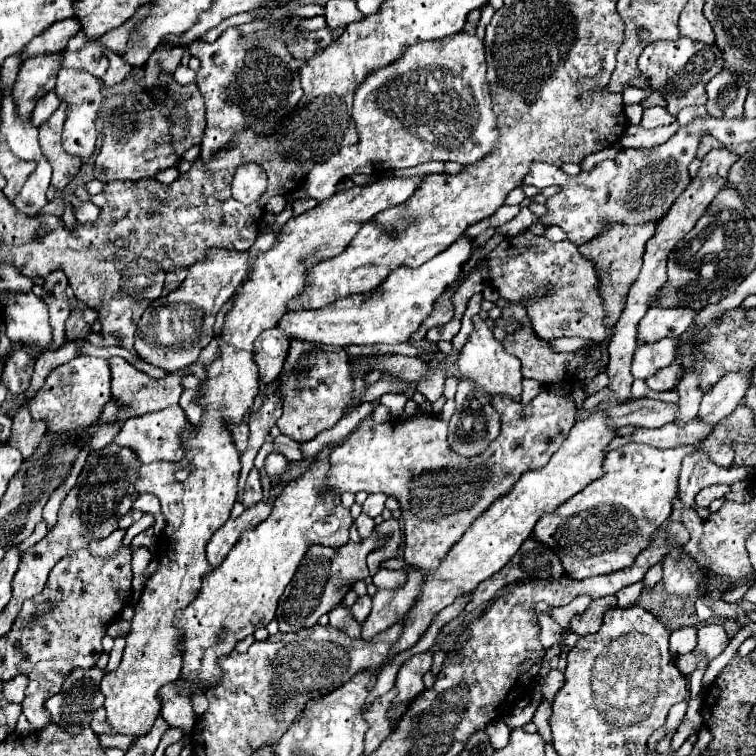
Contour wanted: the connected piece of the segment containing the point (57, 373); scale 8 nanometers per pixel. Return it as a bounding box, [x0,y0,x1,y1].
[28,355,110,441]

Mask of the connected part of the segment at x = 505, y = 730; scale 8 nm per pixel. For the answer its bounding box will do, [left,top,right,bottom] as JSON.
[486,719,511,749]

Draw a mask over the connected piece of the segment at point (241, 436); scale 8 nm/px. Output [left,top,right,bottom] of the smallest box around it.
[230,423,248,453]

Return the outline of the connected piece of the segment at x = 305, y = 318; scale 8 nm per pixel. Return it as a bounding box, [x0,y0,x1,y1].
[278,237,472,345]

